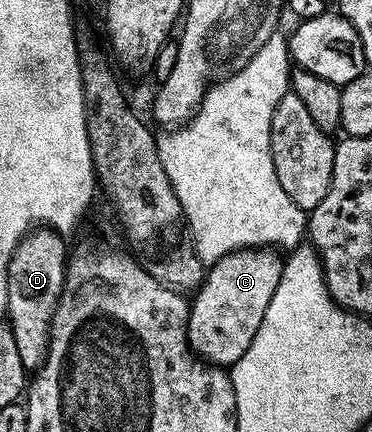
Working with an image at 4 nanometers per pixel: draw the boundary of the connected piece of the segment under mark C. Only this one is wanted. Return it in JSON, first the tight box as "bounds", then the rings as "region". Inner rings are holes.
{"bounds":[188,247,284,367],"region":[[[269,247],[260,249],[240,249],[238,253],[229,253],[208,268],[205,281],[192,298],[188,319],[189,346],[196,356],[208,364],[218,367],[231,367],[242,358],[259,331],[259,326],[266,315],[271,295],[278,287],[284,269],[280,252]]]}

